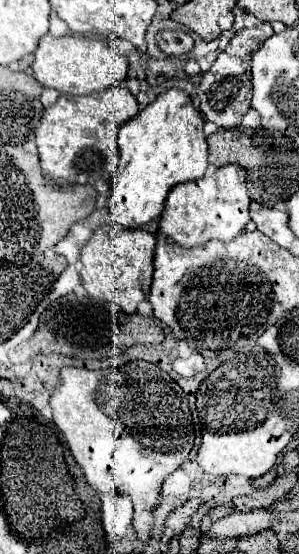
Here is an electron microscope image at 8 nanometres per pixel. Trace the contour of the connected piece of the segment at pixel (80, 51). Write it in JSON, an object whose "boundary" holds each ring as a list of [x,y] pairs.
{"boundary":[[[46,33],[40,39],[36,49],[36,61],[32,65],[34,77],[42,83],[42,87],[52,87],[66,95],[90,95],[126,81],[128,59],[108,47],[102,41],[82,37],[82,35],[64,35],[54,37]]]}

